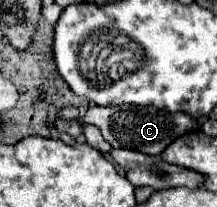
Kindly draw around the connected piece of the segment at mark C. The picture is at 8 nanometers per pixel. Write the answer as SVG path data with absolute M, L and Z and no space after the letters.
M91 106L81 120L69 122L67 124L67 134L77 138L81 132L81 124L93 124L101 130L103 138L113 146L113 148L127 148L127 150L137 150L149 156L157 156L171 144L175 138L183 136L183 132L191 132L197 128L197 122L187 116L187 114L171 114L167 110L157 110L157 108L139 108L139 106Z

